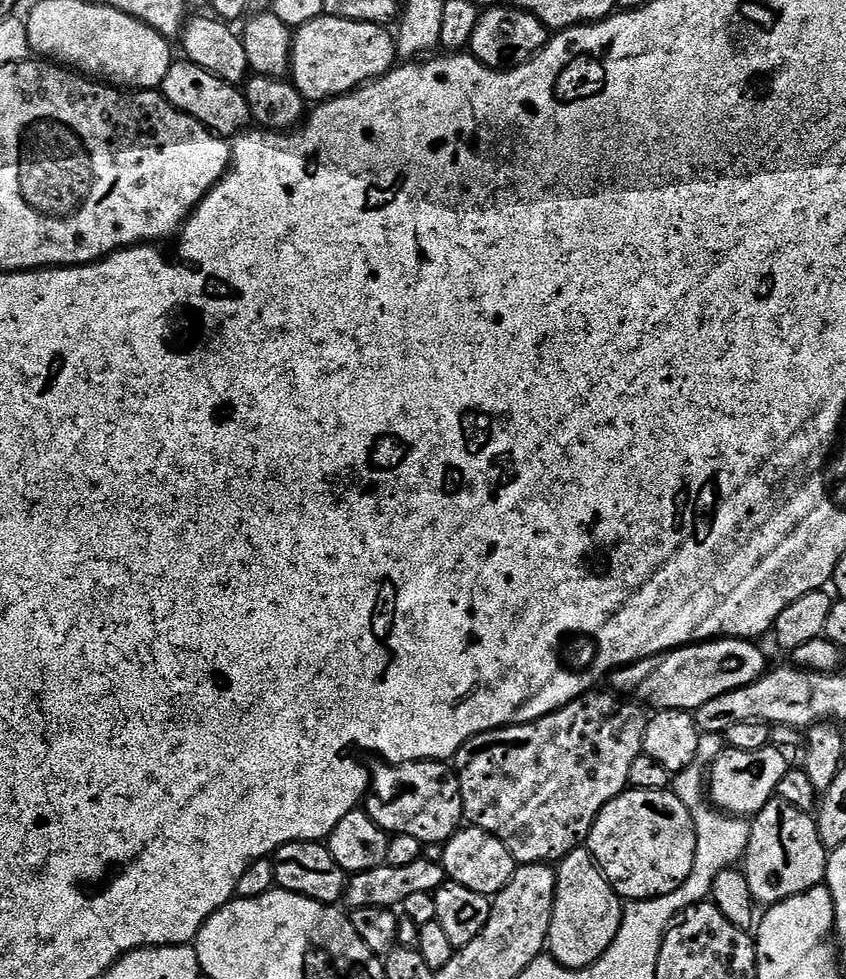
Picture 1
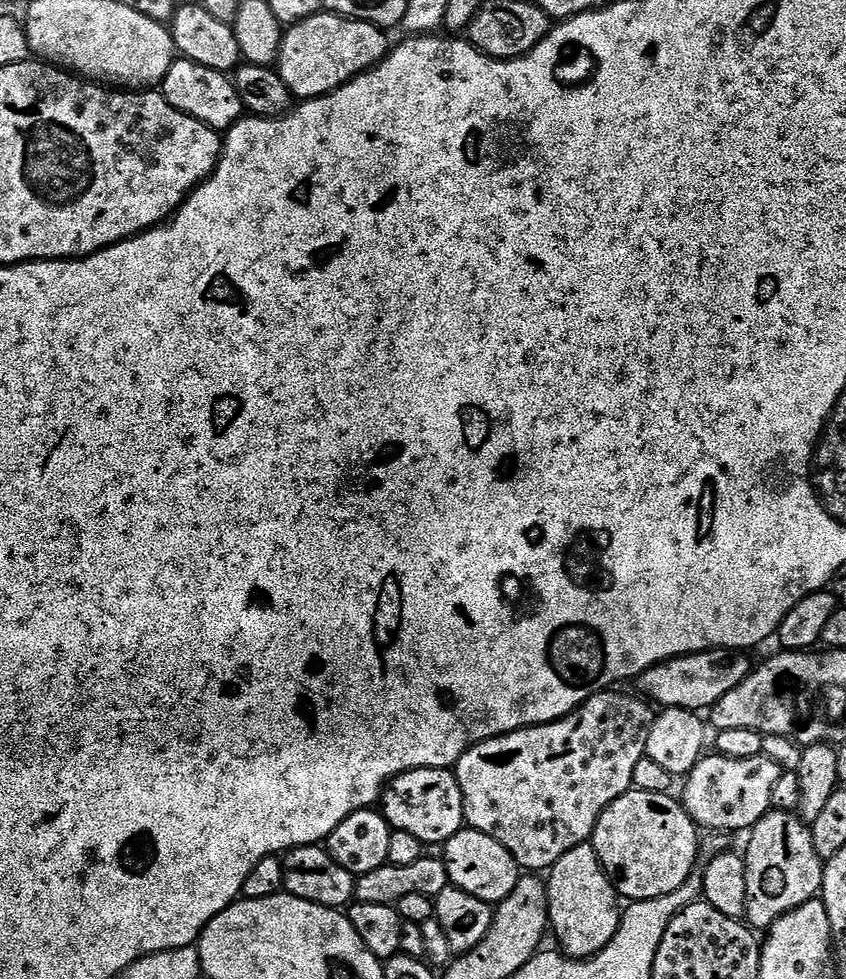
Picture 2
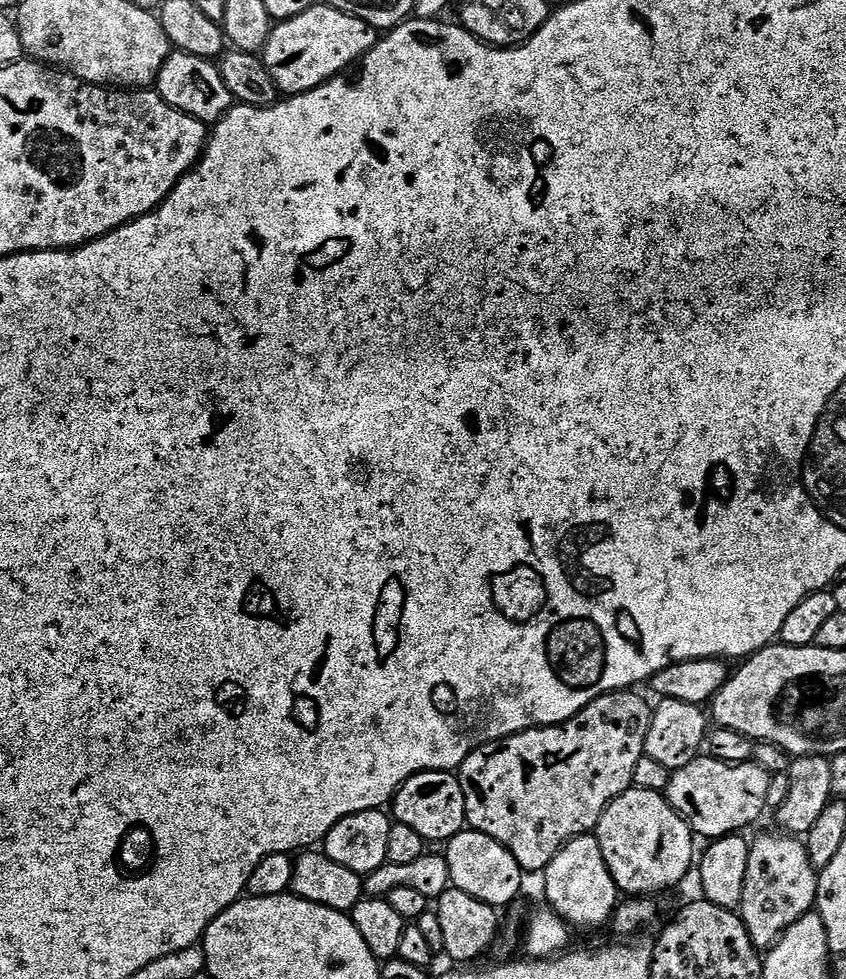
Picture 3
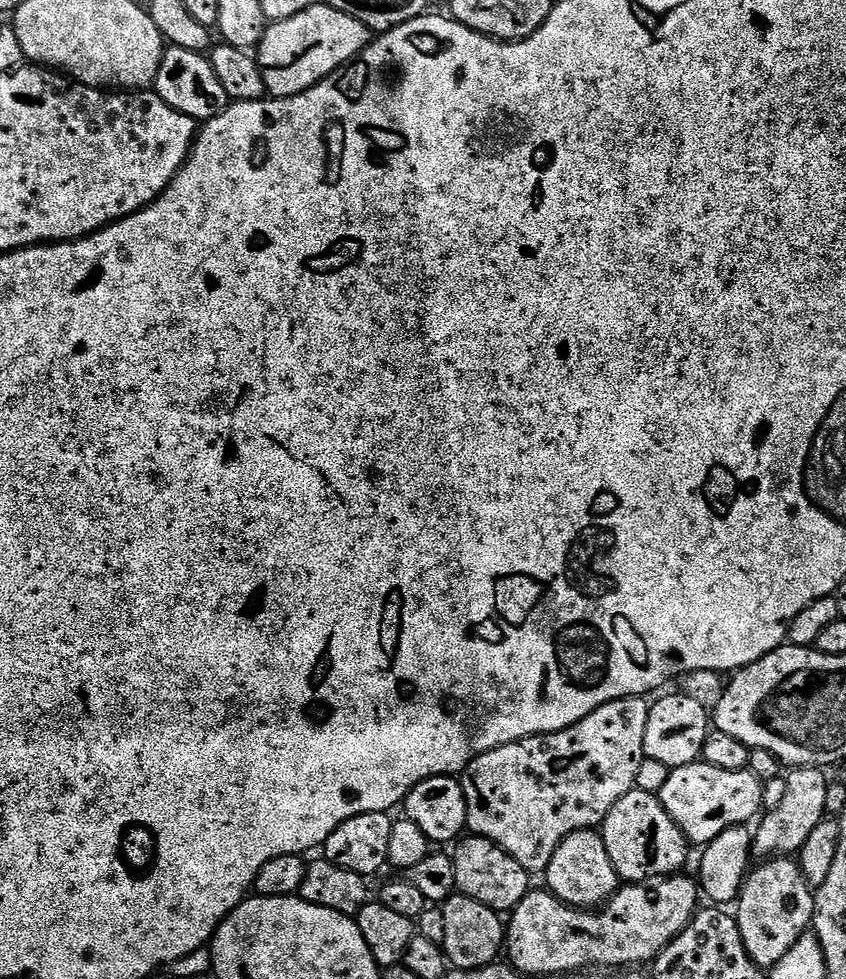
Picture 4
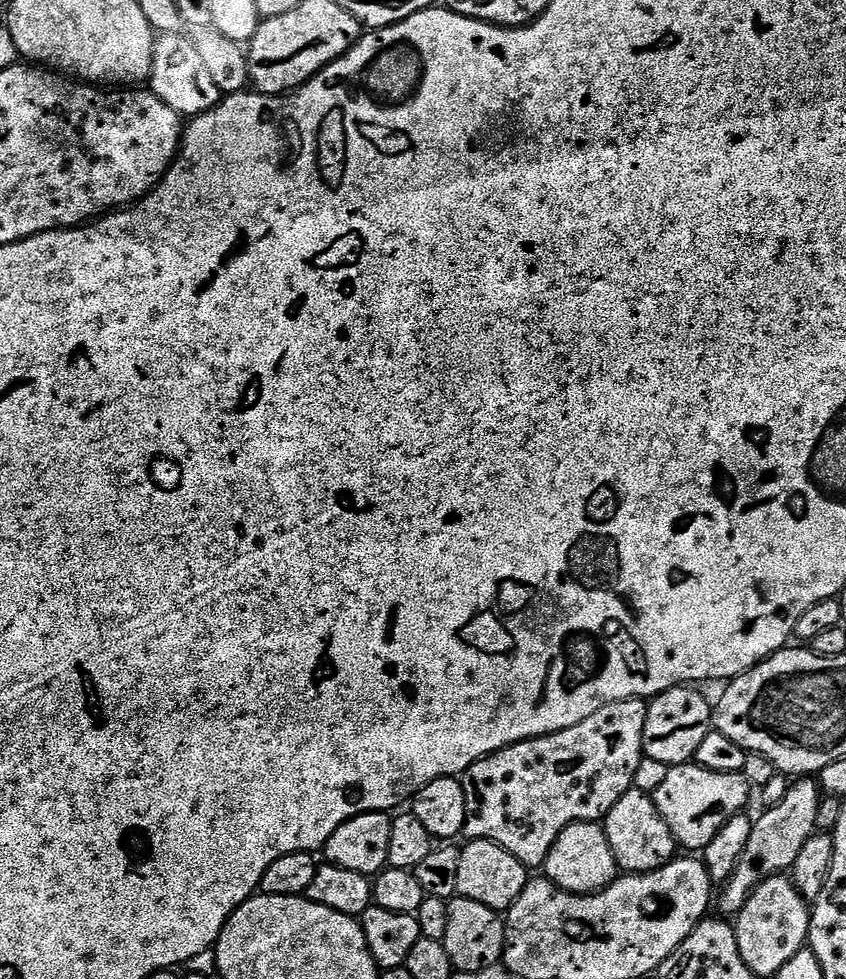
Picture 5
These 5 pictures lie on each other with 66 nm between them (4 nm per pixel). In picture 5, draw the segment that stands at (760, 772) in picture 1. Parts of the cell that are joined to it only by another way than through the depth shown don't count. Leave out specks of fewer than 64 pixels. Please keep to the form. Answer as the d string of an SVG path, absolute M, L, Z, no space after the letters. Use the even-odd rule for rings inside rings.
M689 762L669 767L666 782L654 794L656 808L672 831L681 849L703 850L734 817L741 815L748 804L750 785L739 772L715 772Z

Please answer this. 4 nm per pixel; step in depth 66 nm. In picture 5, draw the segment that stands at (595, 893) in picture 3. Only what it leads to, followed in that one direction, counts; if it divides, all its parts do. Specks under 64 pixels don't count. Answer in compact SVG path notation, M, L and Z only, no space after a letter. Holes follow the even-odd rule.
M593 822L566 826L558 842L554 842L542 872L559 891L572 892L575 896L591 896L611 886L612 881L617 879L618 867L607 840L605 825Z

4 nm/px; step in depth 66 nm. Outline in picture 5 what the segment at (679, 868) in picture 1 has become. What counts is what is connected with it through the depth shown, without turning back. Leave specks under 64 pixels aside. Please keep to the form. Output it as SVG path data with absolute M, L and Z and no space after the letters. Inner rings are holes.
M635 788L623 795L611 808L604 819L604 825L616 865L623 873L640 875L653 872L677 855L677 842L656 808L655 801L647 793Z

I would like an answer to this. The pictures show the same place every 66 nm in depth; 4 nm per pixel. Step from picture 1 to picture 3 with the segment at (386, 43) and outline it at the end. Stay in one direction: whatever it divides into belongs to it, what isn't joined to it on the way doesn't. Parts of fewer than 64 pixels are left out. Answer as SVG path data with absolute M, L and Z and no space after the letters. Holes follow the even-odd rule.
M318 2L298 18L281 20L266 42L262 59L270 70L277 89L288 96L299 96L349 71L376 45L378 29L342 10L334 10L326 2Z

